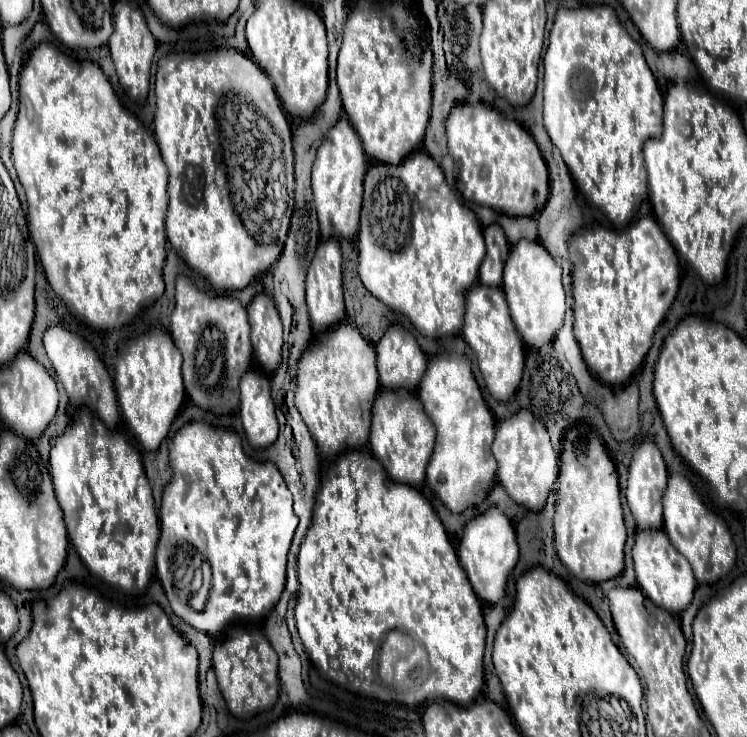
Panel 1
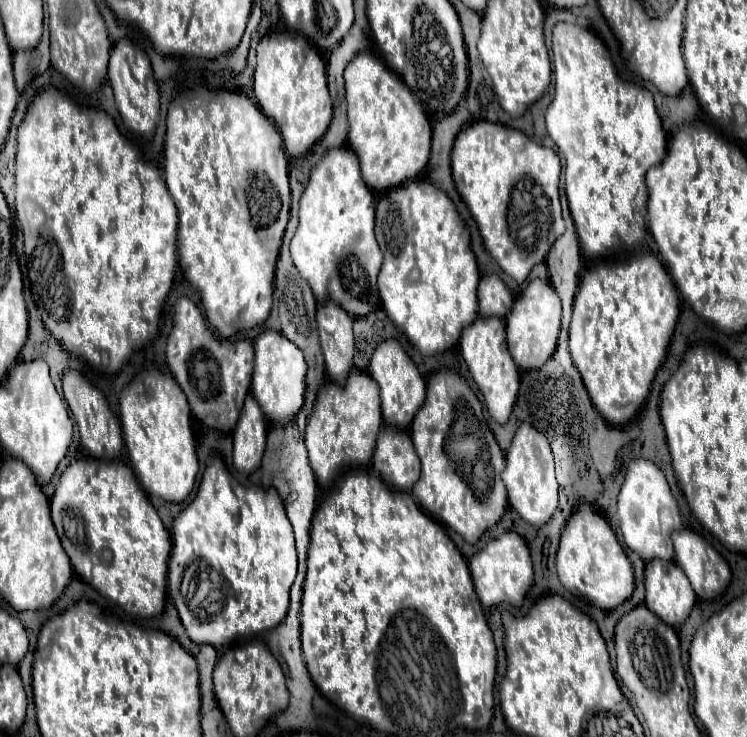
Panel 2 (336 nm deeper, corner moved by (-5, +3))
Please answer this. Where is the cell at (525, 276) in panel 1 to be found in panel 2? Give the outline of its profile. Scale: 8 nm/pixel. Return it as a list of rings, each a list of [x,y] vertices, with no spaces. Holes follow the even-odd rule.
[[[533,279],[527,289],[515,299],[515,305],[505,321],[507,345],[513,361],[519,369],[541,369],[545,361],[553,355],[557,347],[557,337],[561,329],[561,301],[549,281]]]

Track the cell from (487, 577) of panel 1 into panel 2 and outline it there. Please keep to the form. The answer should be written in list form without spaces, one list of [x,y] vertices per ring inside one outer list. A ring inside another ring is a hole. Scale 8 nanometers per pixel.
[[[513,531],[503,533],[501,537],[489,541],[479,553],[475,553],[469,559],[469,571],[471,571],[473,583],[475,583],[477,597],[485,609],[499,605],[499,603],[509,603],[509,605],[521,607],[525,593],[533,585],[533,563],[531,563],[529,549],[527,549],[525,541]]]

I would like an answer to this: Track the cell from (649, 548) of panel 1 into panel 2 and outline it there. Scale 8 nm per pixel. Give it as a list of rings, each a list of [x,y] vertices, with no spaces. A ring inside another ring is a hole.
[[[651,561],[645,567],[645,607],[673,629],[679,629],[693,605],[695,593],[683,569],[673,561]]]

